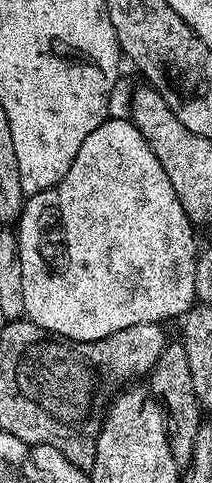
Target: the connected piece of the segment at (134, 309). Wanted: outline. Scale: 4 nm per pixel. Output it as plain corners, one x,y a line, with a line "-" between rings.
107,118
103,124
96,126
88,138
80,145
76,158
72,158
72,166
68,166
68,174
60,178
56,187
43,192
33,193
25,201
22,216
16,223
16,235
20,246
20,271
24,273
24,310
25,319
31,320
51,336
64,340
83,340
92,342
100,338
108,338
108,334
116,334
120,330
128,330
128,326
141,324
162,324
169,316
181,318
194,307
196,297
196,247
194,248
195,225
186,215
180,198
176,198
176,190
172,190
172,182
168,182
168,174
164,174
164,166
160,166
160,158
152,154
148,142
136,130
136,126
128,118
114,120

